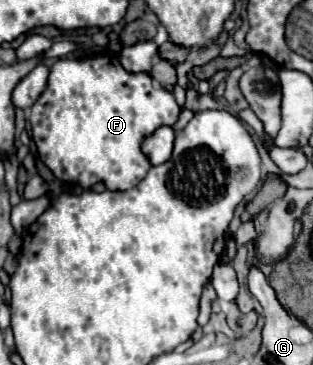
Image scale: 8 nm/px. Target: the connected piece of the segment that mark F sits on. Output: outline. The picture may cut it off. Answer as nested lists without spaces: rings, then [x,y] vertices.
[[[103,54],[103,56],[85,58],[85,60],[71,60],[71,58],[61,58],[61,60],[57,60],[57,62],[51,66],[51,74],[49,74],[49,82],[47,82],[45,92],[43,92],[43,94],[39,96],[39,100],[31,106],[29,122],[31,122],[31,136],[33,136],[35,144],[37,144],[39,158],[41,158],[43,164],[53,172],[55,178],[59,178],[59,180],[63,180],[63,182],[79,184],[81,188],[89,188],[89,186],[93,186],[95,182],[103,182],[107,190],[115,192],[115,190],[129,190],[129,188],[137,186],[137,184],[145,178],[145,174],[147,174],[147,170],[151,168],[151,164],[149,164],[147,154],[141,150],[143,140],[145,140],[147,136],[155,134],[155,130],[161,128],[161,126],[173,126],[173,124],[177,122],[177,118],[179,118],[179,112],[181,112],[181,108],[179,108],[177,100],[173,98],[173,94],[167,92],[165,88],[161,88],[161,86],[151,78],[151,74],[147,74],[147,72],[137,72],[137,74],[135,74],[135,72],[127,72],[127,70],[121,66],[121,62],[119,62],[119,58],[117,58],[115,54]]]

